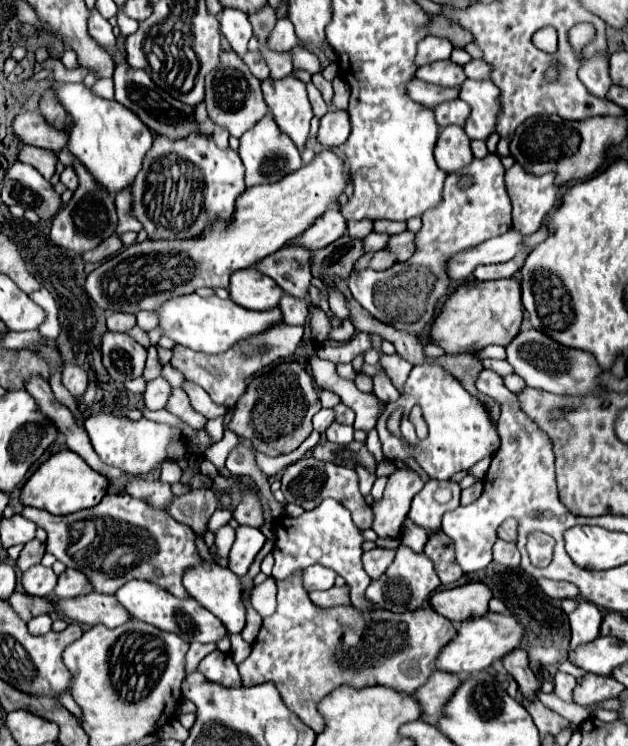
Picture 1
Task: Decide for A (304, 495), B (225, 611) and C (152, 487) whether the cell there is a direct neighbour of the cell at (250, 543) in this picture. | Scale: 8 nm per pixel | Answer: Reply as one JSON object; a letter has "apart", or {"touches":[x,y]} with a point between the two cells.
{"A":"apart","B":{"touches":[232,570]},"C":"apart"}

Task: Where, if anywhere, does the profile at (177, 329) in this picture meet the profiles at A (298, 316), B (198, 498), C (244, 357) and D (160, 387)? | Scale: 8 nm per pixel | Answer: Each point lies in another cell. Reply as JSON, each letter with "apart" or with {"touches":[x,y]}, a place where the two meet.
{"A":{"touches":[281,312]},"B":"apart","C":{"touches":[229,347]},"D":"apart"}

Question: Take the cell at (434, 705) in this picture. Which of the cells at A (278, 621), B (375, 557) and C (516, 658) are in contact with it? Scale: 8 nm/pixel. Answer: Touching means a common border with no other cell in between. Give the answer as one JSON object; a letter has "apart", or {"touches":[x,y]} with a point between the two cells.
{"A":{"touches":[423,683]},"B":"apart","C":"apart"}

